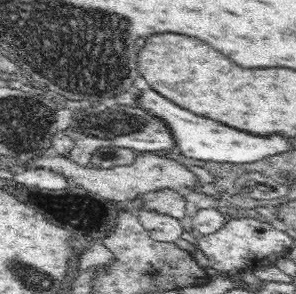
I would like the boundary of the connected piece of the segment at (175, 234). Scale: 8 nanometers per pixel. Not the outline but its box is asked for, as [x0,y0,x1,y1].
[138,211,184,243]

